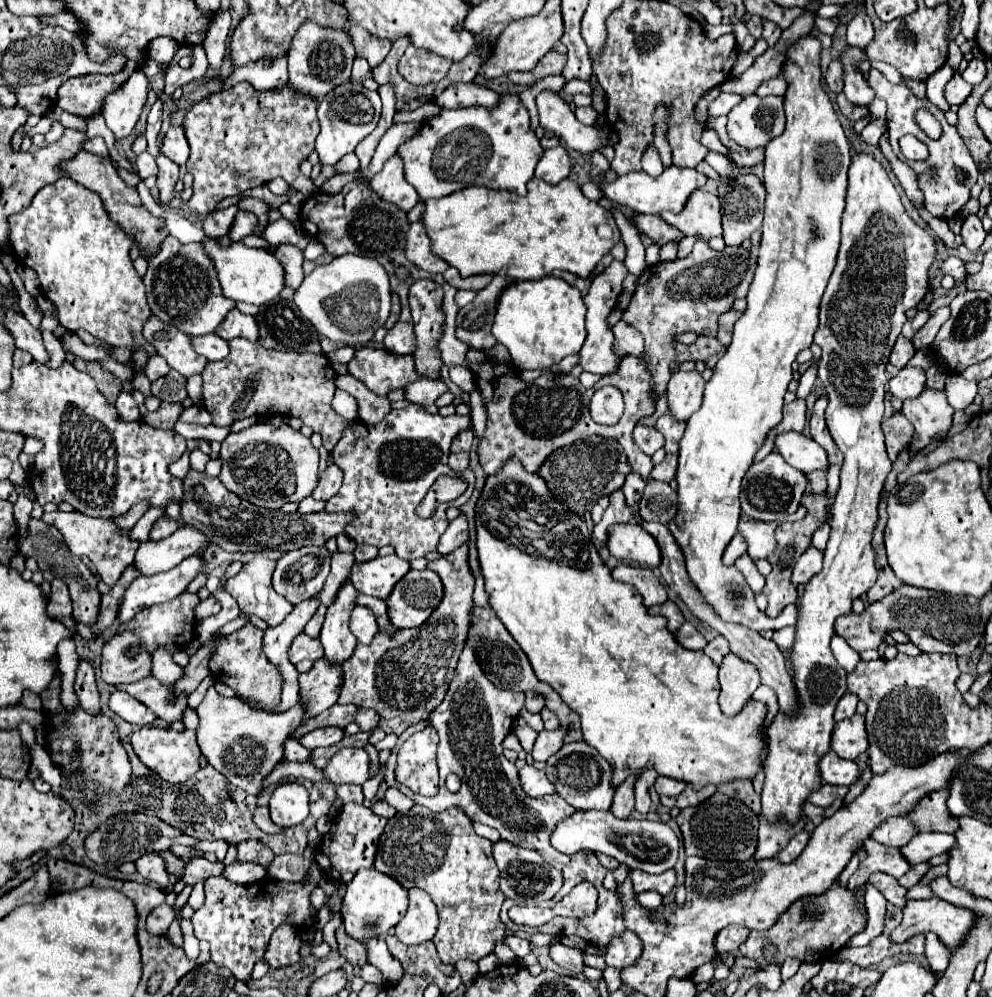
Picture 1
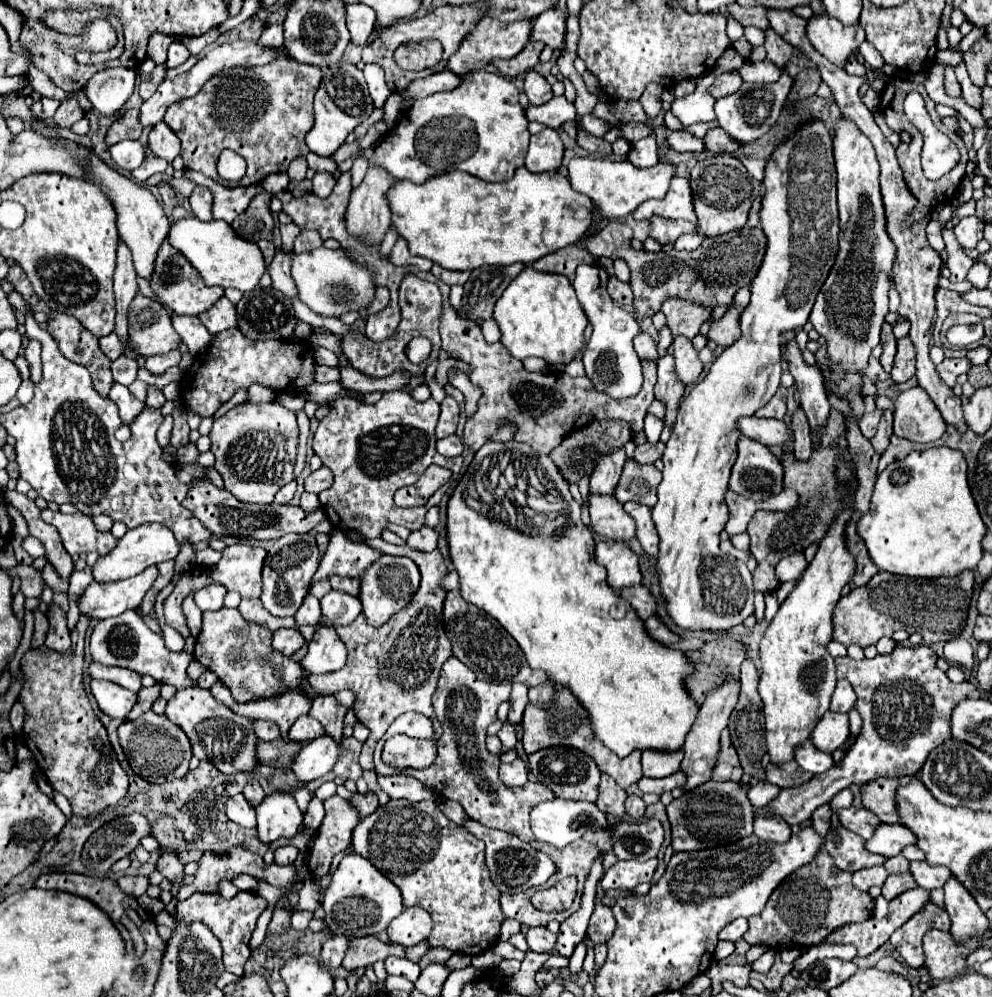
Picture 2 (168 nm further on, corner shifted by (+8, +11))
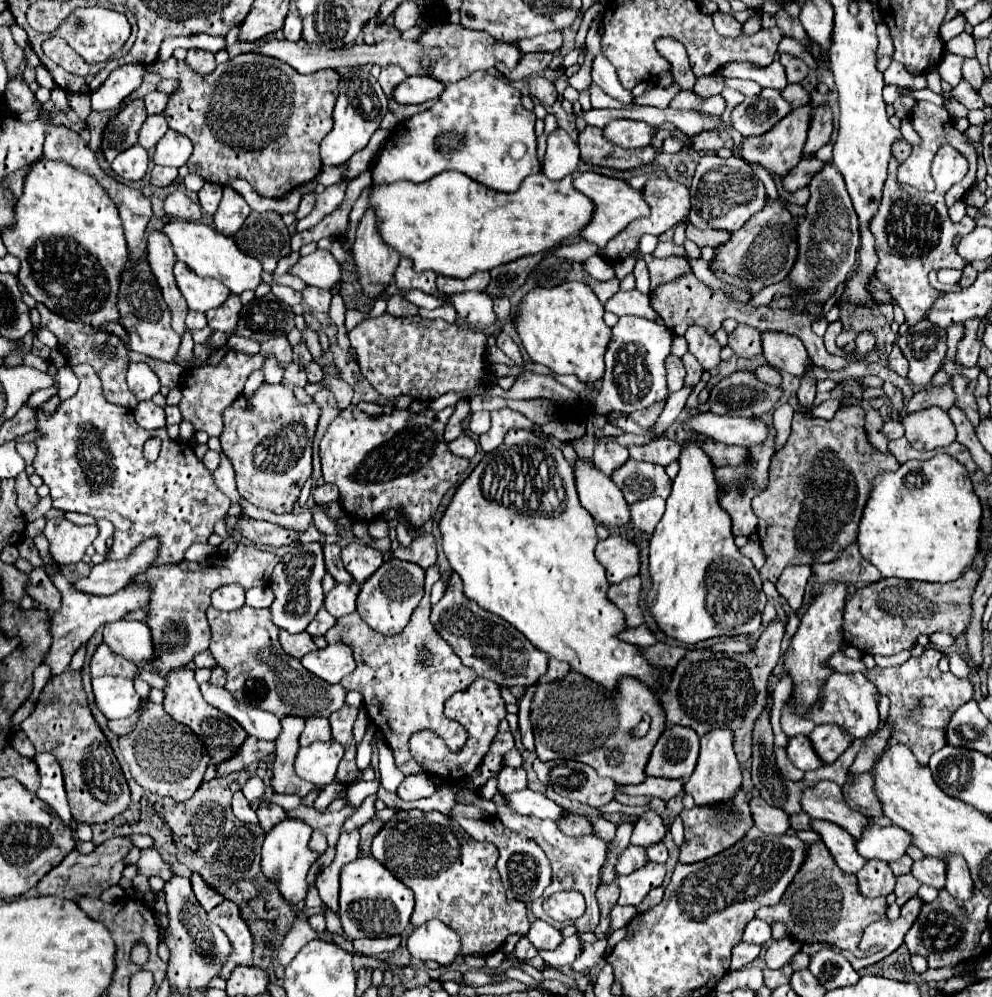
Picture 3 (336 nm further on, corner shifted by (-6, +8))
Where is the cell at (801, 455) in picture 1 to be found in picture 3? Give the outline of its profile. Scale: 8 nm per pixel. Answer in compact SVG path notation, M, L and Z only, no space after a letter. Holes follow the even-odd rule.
M697 414L685 424L691 432L705 434L723 444L757 446L769 436L769 426L761 418L733 418L717 414Z

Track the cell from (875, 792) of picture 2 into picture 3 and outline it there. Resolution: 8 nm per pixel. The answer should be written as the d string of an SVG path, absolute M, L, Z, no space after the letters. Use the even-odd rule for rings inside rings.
M869 772L859 774L855 778L855 784L849 784L847 780L843 786L843 796L847 798L847 804L857 812L863 812L869 818L883 816L883 806L875 792L875 780Z

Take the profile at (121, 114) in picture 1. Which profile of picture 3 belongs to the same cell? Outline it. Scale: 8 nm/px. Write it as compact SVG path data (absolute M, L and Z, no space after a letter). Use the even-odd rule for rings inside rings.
M125 64L115 68L109 78L91 94L91 108L97 112L117 108L131 92L135 92L143 82L145 68L137 64Z

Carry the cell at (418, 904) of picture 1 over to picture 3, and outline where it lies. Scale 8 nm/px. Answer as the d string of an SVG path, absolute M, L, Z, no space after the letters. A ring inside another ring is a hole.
M433 918L413 928L413 932L407 938L407 950L413 958L435 960L447 966L459 954L459 936L441 920Z

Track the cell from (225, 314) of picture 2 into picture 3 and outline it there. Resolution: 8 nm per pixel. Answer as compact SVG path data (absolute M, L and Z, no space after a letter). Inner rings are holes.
M231 294L225 304L207 312L209 328L233 334L237 328L237 322L239 322L239 310L241 310L241 300L237 294Z

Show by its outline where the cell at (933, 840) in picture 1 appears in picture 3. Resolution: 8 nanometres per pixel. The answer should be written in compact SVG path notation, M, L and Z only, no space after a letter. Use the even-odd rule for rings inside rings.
M869 824L867 832L863 834L861 840L857 840L857 850L863 858L867 860L899 860L907 852L907 848L913 844L913 838L909 832L901 830L899 826L877 826Z

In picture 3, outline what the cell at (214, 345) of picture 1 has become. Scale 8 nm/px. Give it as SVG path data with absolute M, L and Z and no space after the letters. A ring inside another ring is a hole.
M189 312L185 324L189 330L201 330L207 326L207 316L203 312Z

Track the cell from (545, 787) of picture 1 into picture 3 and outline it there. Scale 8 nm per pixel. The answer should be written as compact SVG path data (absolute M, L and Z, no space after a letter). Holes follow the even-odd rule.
M505 766L499 774L499 786L497 786L501 792L505 794L511 794L511 792L517 792L517 790L525 790L527 788L527 772L523 768L511 768L511 766Z

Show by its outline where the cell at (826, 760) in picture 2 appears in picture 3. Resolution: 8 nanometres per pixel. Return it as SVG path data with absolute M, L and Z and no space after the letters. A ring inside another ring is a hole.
M795 736L789 740L789 746L787 746L787 754L791 758L791 762L803 770L803 772L809 772L809 770L817 770L823 764L823 760L817 756L817 752L813 750L811 746L811 740L807 736Z

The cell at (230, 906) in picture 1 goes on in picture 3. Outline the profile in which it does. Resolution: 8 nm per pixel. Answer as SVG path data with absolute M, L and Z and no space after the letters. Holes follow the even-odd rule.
M223 900L219 906L209 910L207 916L227 932L235 948L235 954L231 954L231 960L227 960L221 978L227 980L237 966L253 966L253 934L249 930L249 924L241 916L239 904L235 904L233 900Z

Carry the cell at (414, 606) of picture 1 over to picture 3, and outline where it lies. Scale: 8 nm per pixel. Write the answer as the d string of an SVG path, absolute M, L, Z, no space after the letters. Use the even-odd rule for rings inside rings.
M403 560L383 562L379 566L379 572L375 572L375 576L371 576L371 580L367 580L367 584L361 586L357 614L375 632L383 636L399 634L407 626L413 610L419 606L423 598L423 586L425 586L425 570L421 566Z

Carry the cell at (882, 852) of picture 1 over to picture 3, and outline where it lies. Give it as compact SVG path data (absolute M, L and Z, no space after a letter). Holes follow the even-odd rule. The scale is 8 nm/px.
M813 820L811 824L813 824L813 830L821 834L823 844L829 848L837 866L843 872L857 874L859 868L863 868L863 864L867 864L867 860L857 852L855 838L847 830L839 828L837 824L825 822L825 820Z

